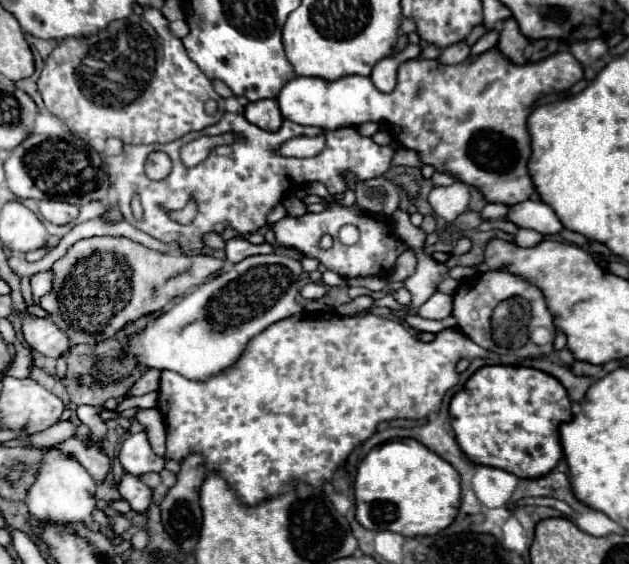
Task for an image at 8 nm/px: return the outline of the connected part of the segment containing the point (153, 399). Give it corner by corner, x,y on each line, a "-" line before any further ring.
158,391
150,392
146,395
139,397
129,397
122,401
114,410
116,414
120,414
129,408
155,408
157,406

